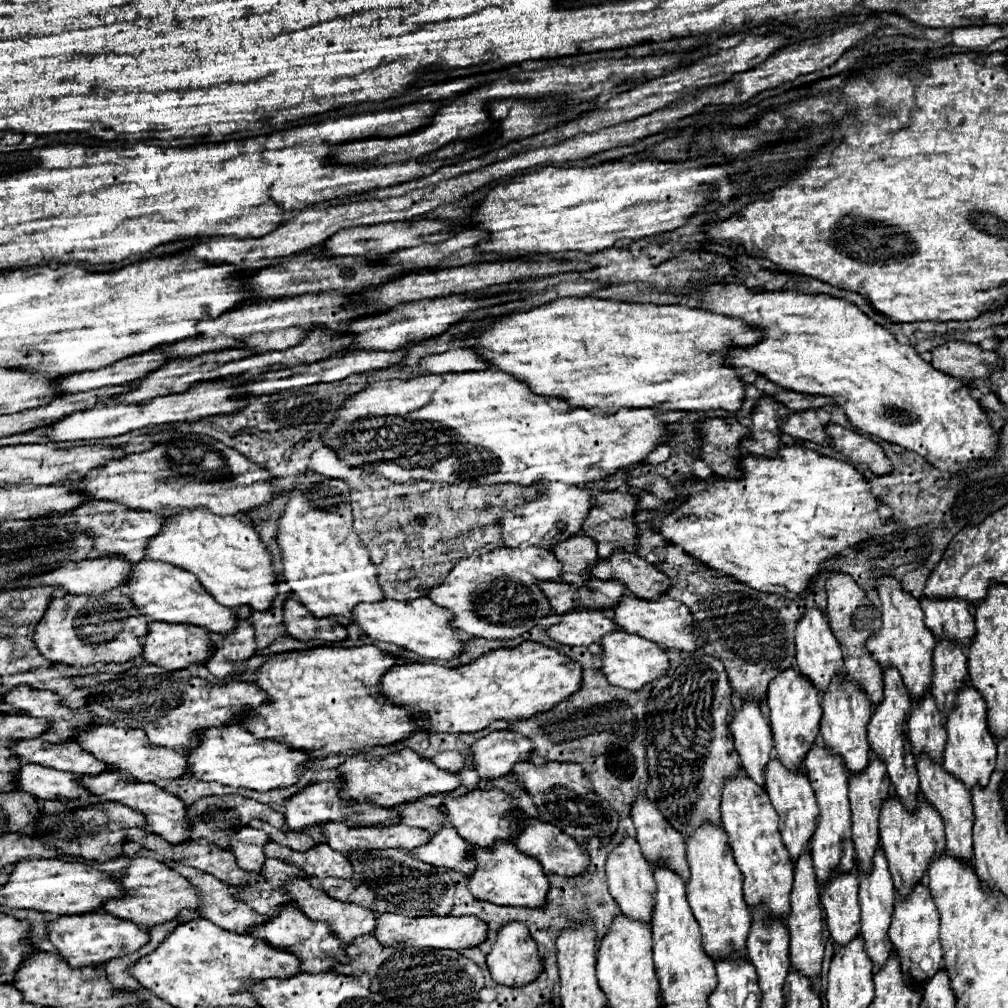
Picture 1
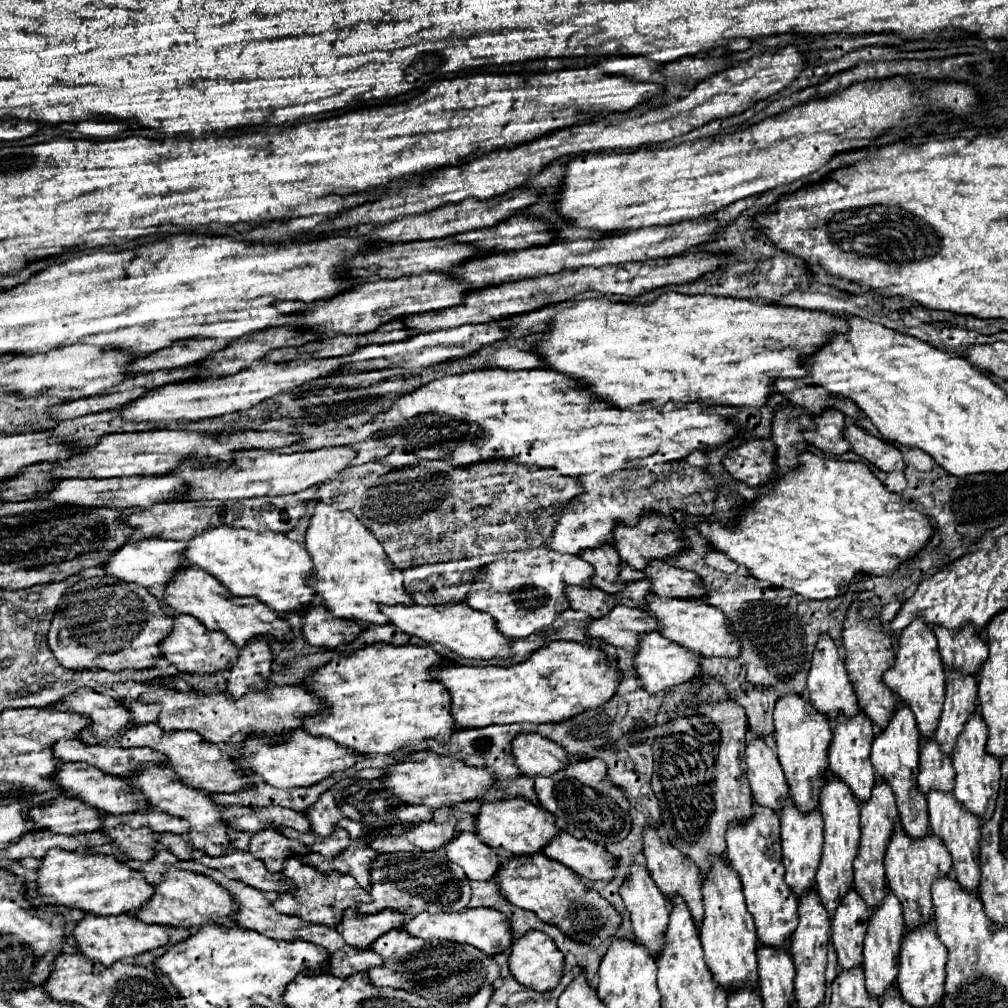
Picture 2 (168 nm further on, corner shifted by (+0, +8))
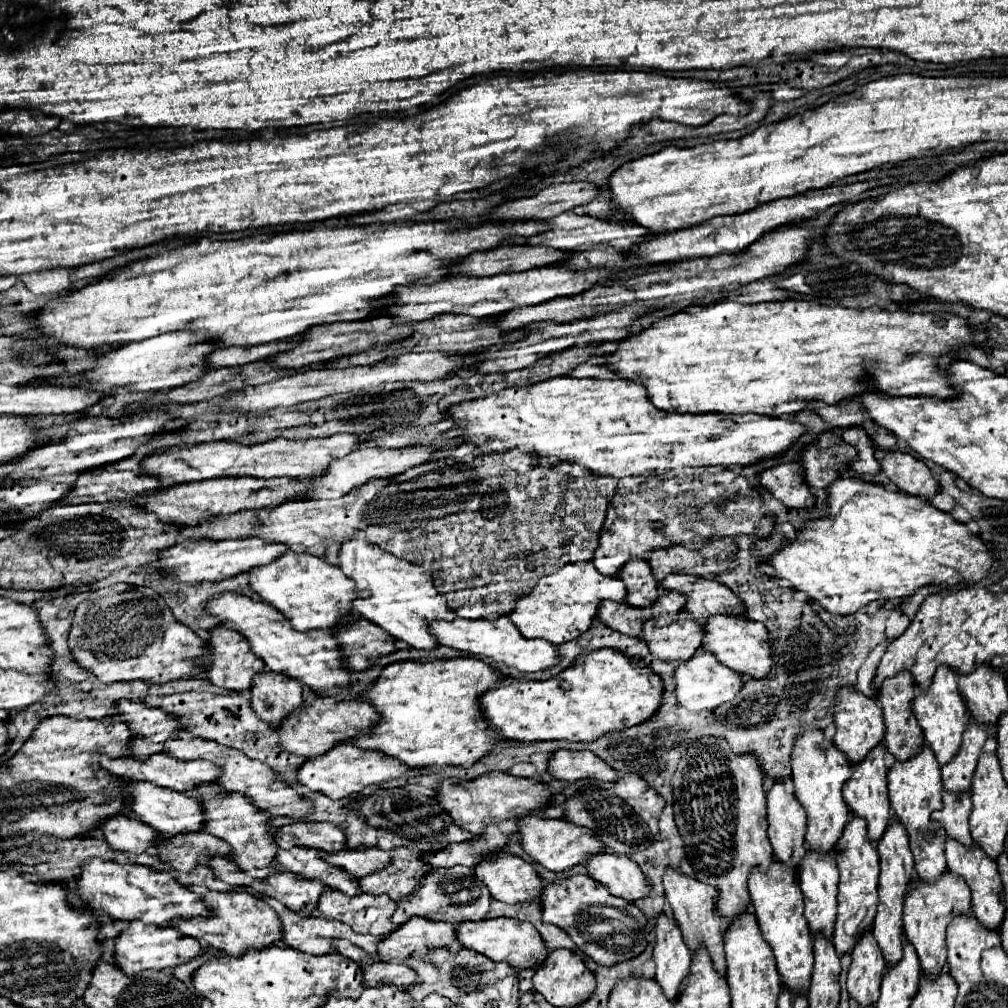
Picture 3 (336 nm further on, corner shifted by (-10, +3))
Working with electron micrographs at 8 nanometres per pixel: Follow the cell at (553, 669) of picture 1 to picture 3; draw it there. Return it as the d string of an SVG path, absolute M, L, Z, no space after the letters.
M600 649L592 651L588 655L580 655L576 659L576 665L568 667L560 675L556 675L550 681L522 681L522 679L506 679L490 693L484 693L480 697L480 705L484 707L484 717L490 721L490 725L506 739L514 741L582 741L592 743L600 739L606 733L622 731L634 725L640 725L648 721L652 715L656 715L656 709L662 705L662 693L664 685L662 679L646 665L634 663L626 655L614 649Z

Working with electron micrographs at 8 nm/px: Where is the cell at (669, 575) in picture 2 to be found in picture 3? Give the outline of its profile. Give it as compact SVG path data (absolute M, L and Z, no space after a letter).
M698 579L694 591L688 593L686 599L688 599L686 611L694 613L696 619L706 619L712 617L714 613L726 615L746 613L746 605L742 603L742 599L716 579Z

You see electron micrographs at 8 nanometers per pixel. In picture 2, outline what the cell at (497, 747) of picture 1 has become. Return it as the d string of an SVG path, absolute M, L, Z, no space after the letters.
M520 734L512 740L512 760L524 776L550 776L570 762L568 754L540 734Z

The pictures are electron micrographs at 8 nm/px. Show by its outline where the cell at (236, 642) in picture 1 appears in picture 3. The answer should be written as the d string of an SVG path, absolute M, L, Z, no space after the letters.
M258 673L252 687L252 709L268 725L282 725L282 717L304 705L302 685L282 673Z

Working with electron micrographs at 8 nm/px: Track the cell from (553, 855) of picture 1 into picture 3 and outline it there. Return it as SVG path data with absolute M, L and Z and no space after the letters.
M594 855L586 861L586 869L590 871L592 879L600 881L612 895L626 901L638 901L650 893L648 877L642 873L638 863L626 855Z

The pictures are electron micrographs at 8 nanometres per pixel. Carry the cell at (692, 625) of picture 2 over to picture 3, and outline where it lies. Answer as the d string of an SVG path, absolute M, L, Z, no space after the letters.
M714 615L706 623L706 633L704 633L704 649L714 653L720 663L728 665L730 669L750 675L754 679L768 677L774 659L772 659L772 643L768 629L762 623L744 619L744 617L732 617L732 615Z

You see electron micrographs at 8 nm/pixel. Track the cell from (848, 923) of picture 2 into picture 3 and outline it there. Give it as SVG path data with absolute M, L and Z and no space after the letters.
M864 931L852 951L852 965L848 971L848 995L860 1007L872 1007L878 1001L882 973L886 973L886 969L888 965L872 931Z

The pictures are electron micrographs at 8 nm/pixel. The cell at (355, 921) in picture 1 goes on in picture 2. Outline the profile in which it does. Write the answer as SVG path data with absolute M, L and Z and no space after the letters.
M352 908L344 910L342 916L342 938L346 944L354 948L368 948L372 940L382 936L384 932L392 928L402 928L406 916L400 912L392 912L390 908L384 908L376 914L358 914L352 912Z

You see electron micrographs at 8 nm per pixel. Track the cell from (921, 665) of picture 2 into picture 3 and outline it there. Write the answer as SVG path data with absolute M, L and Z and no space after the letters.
M938 667L932 685L928 689L918 689L914 699L914 713L916 719L924 731L926 745L934 749L934 757L938 757L940 765L946 765L952 761L954 753L958 753L962 743L962 729L966 727L966 721L970 721L970 713L966 709L966 703L962 701L962 695L958 693L958 677L948 667Z

